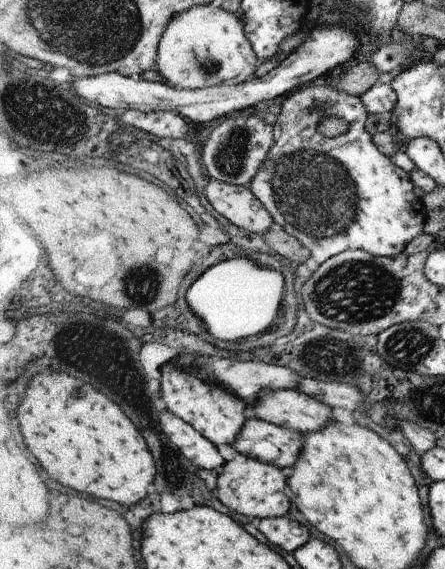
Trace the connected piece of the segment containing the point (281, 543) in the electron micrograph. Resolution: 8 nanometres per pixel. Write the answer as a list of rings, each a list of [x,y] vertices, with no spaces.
[[[288,516],[280,518],[264,518],[259,520],[258,529],[266,537],[266,541],[274,547],[293,553],[307,543],[308,529]]]

